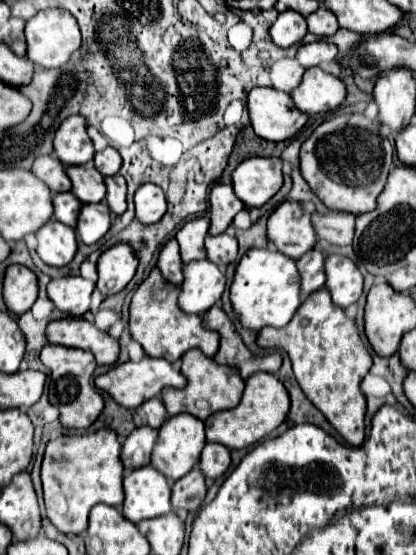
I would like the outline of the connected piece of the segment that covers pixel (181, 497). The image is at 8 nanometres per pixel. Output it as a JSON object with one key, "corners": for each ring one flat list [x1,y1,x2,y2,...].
{"corners":[[196,465,188,475,172,483,172,503,174,511,176,509,186,509,186,511,198,511,206,495,206,479]]}

